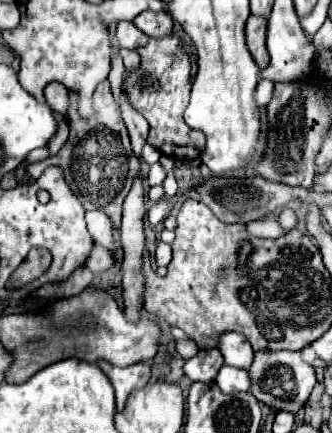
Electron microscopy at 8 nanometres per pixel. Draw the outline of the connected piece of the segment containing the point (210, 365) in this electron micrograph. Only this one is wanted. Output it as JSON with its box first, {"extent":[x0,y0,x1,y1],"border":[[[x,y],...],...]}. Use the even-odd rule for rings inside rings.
{"extent":[183,349,223,381],"border":[[[201,349],[195,357],[185,361],[183,371],[191,381],[215,381],[221,365],[223,355],[219,349]]]}

